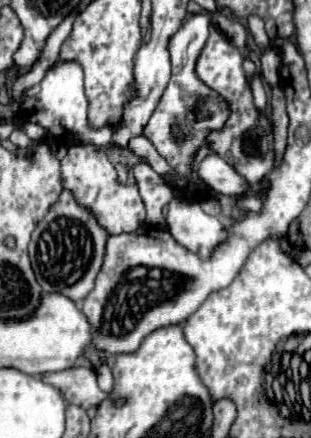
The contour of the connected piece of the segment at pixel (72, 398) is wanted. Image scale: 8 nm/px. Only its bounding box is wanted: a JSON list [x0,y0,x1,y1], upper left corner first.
[41,368,109,410]

